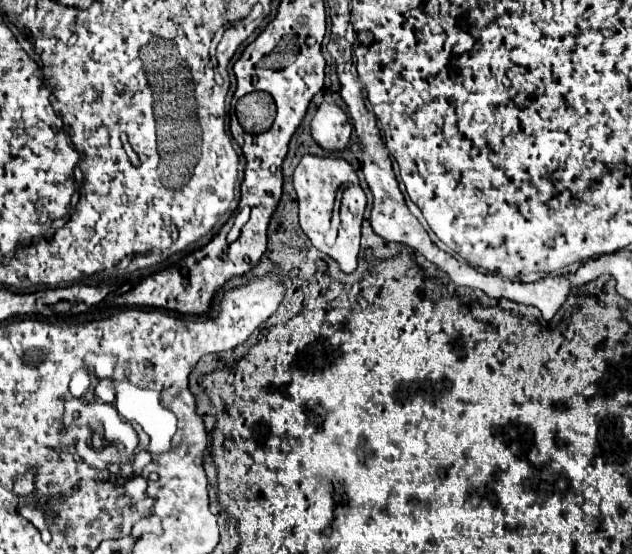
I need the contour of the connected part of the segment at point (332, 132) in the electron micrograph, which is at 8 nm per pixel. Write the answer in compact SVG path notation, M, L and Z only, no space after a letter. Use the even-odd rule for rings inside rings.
M323 103L317 107L311 121L311 135L323 149L341 151L349 145L351 137L349 117L341 111L341 107Z

